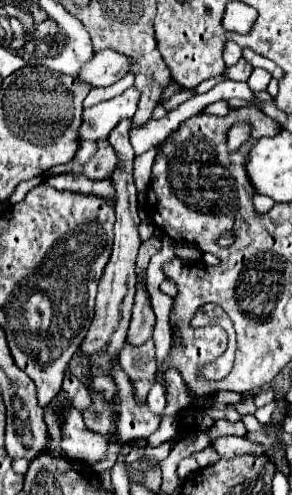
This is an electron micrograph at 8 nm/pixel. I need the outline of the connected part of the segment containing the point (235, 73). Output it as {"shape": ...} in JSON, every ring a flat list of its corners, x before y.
{"shape":[[240,60,236,66,226,68,226,76,228,76,230,80,242,80,242,82,246,82,246,80,250,78,252,70,254,70,254,68,252,68,246,60]]}

